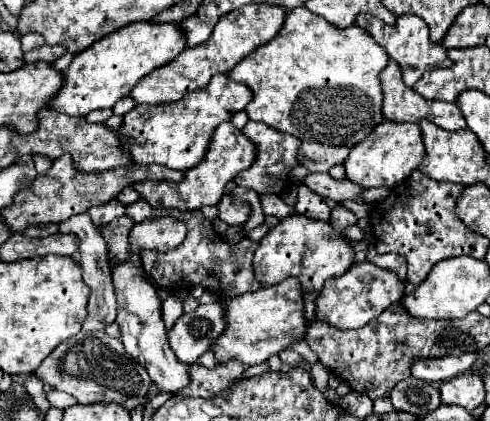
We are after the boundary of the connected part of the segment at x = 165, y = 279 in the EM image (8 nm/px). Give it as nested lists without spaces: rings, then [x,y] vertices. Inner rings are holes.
[[[137,200],[131,206],[127,206],[127,216],[133,218],[133,222],[143,222],[145,214],[161,214],[161,216],[177,216],[179,220],[185,222],[187,226],[187,236],[185,244],[179,244],[165,253],[158,251],[143,250],[141,252],[141,264],[149,276],[155,278],[159,288],[167,288],[169,292],[177,288],[193,288],[193,286],[203,286],[207,290],[219,292],[225,300],[245,294],[245,292],[255,292],[261,288],[261,284],[255,280],[251,260],[257,250],[257,242],[251,242],[249,238],[243,238],[237,246],[235,252],[229,250],[229,244],[225,238],[215,234],[211,228],[211,222],[197,210],[197,212],[179,212],[179,210],[167,210],[167,208],[151,208],[145,200]]]

